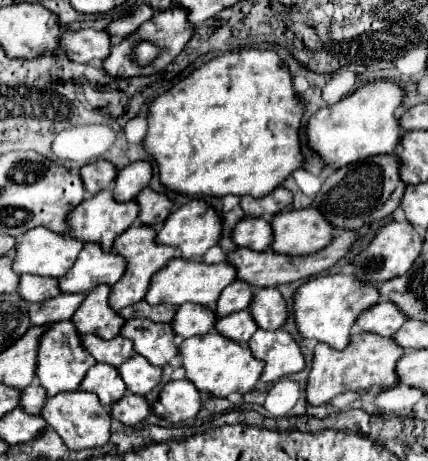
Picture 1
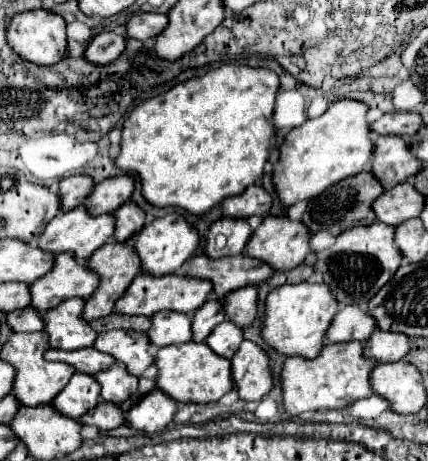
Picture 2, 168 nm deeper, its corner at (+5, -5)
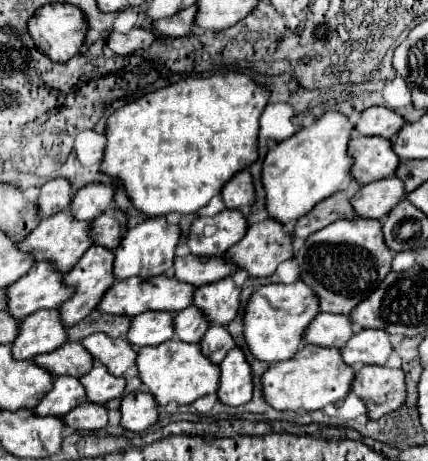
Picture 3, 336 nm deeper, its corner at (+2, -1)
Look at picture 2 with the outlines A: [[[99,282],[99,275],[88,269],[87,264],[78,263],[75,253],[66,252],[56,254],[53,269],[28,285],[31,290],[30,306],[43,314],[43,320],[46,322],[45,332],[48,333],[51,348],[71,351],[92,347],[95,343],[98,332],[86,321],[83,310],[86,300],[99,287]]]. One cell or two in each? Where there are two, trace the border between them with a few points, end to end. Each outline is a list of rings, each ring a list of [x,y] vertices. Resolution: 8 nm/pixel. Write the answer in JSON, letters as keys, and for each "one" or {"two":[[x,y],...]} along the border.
{"A":{"two":[[85,300],[78,296],[66,298],[58,305],[49,308],[44,314]]}}

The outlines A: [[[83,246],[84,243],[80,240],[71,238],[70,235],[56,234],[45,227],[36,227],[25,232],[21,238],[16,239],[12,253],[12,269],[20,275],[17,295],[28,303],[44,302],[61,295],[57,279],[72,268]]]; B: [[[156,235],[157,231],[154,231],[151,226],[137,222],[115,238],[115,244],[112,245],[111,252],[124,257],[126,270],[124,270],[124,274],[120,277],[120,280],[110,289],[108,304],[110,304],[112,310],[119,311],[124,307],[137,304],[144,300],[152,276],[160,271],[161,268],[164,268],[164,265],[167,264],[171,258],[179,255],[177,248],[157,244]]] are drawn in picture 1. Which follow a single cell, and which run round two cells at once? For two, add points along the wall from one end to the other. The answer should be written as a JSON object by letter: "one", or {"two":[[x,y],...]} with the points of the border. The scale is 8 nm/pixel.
{"A":{"two":[[20,275],[31,273],[56,279]]},"B":"one"}

